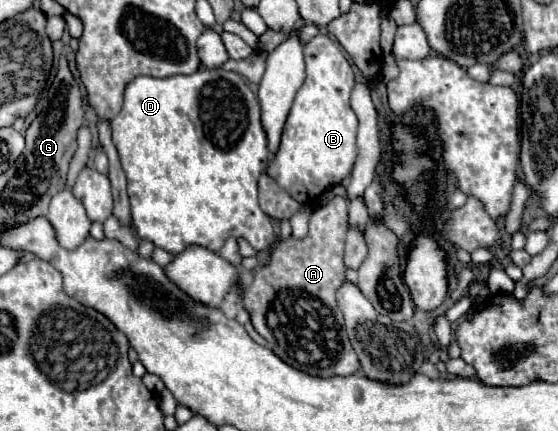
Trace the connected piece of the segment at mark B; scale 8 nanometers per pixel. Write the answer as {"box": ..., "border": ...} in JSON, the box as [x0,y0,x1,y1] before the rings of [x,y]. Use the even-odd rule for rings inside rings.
{"box":[267,34,357,204],"border":[[[319,34],[305,44],[305,62],[307,78],[293,100],[279,150],[267,168],[267,174],[303,204],[313,202],[327,188],[341,184],[351,174],[357,156],[357,116],[349,106],[355,78],[343,48],[334,38]]]}

